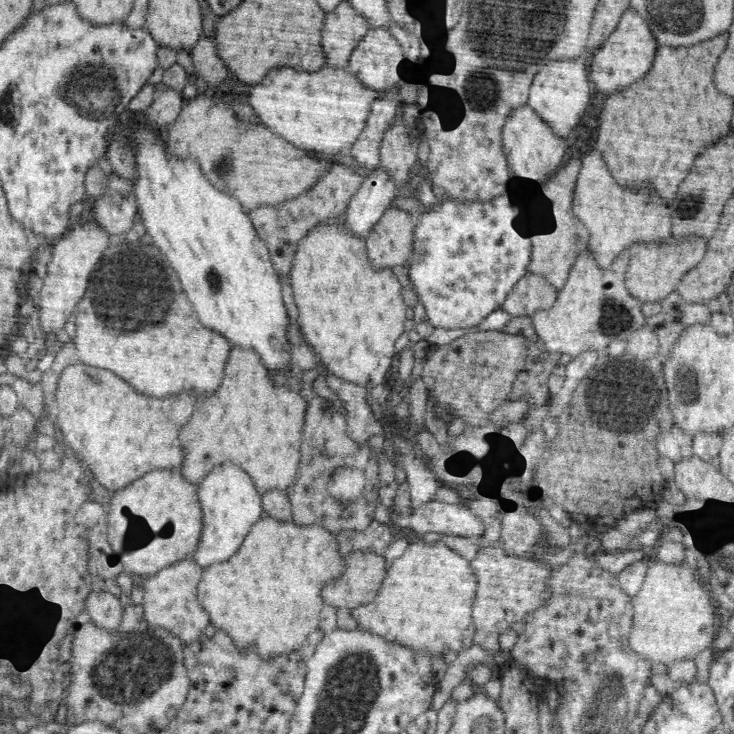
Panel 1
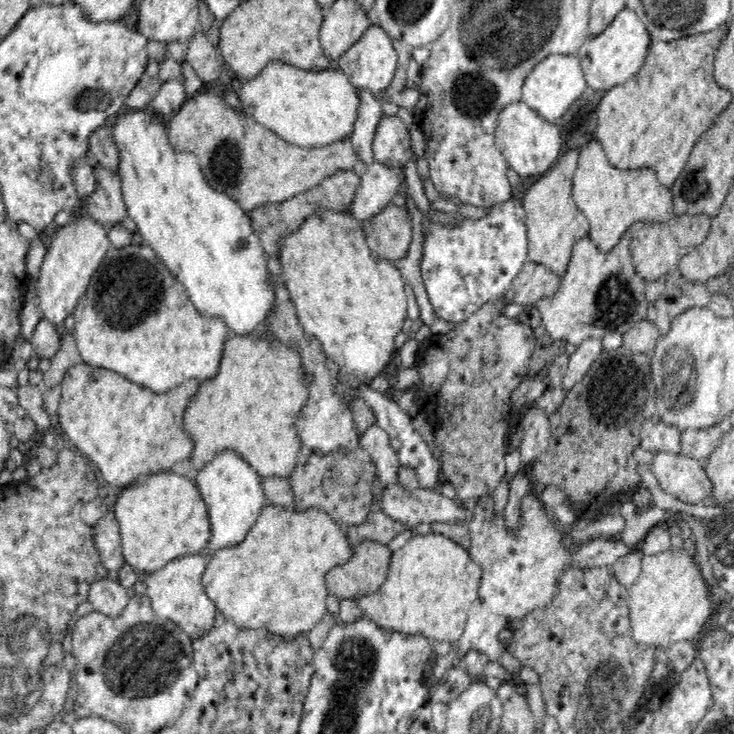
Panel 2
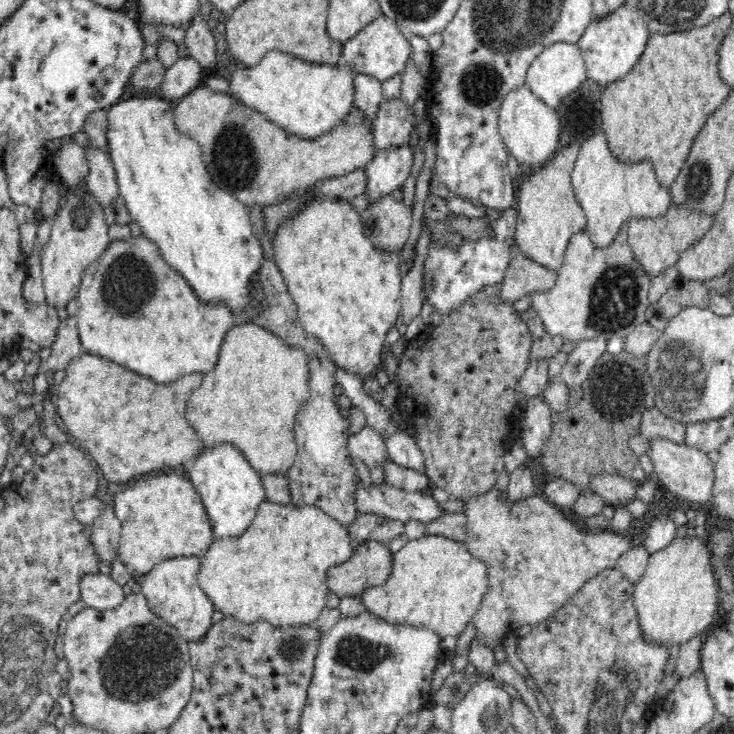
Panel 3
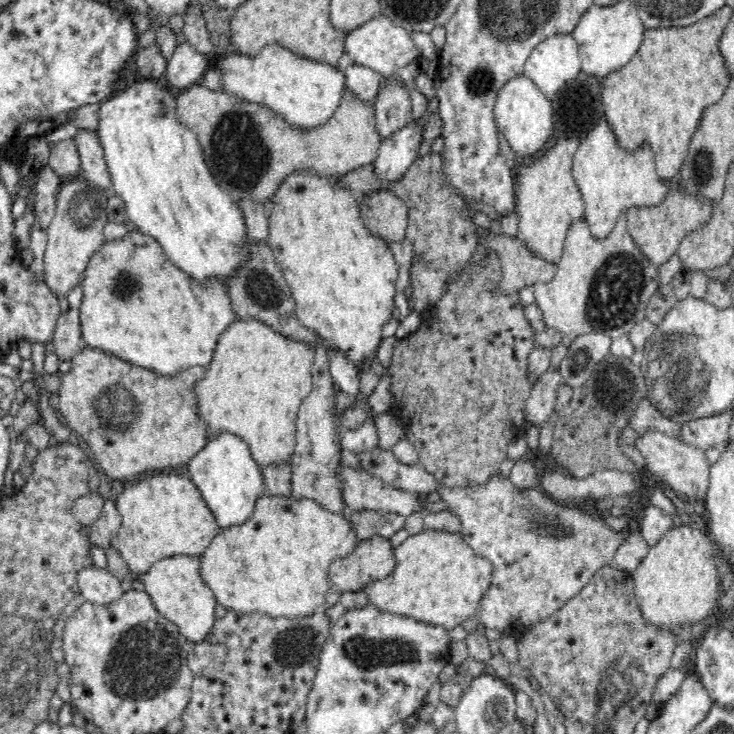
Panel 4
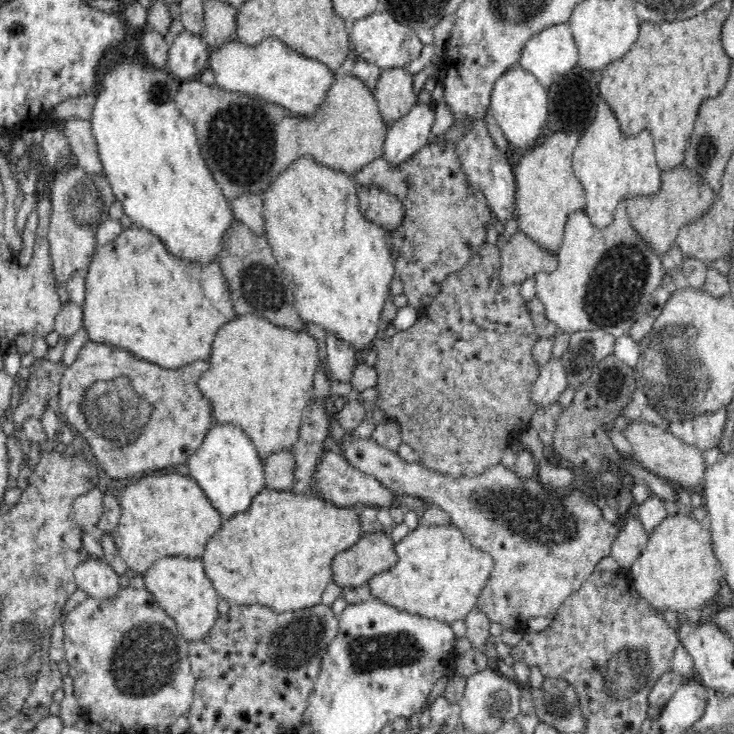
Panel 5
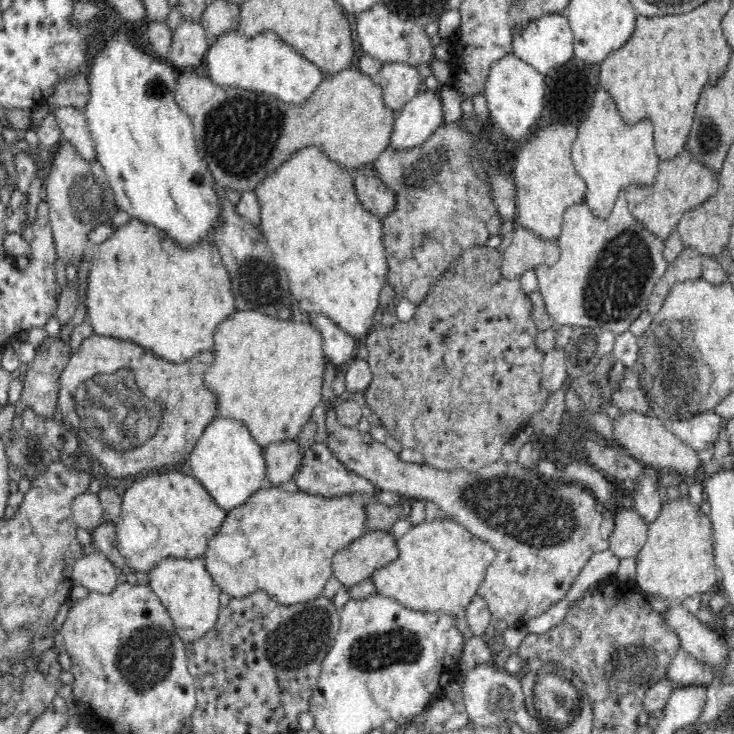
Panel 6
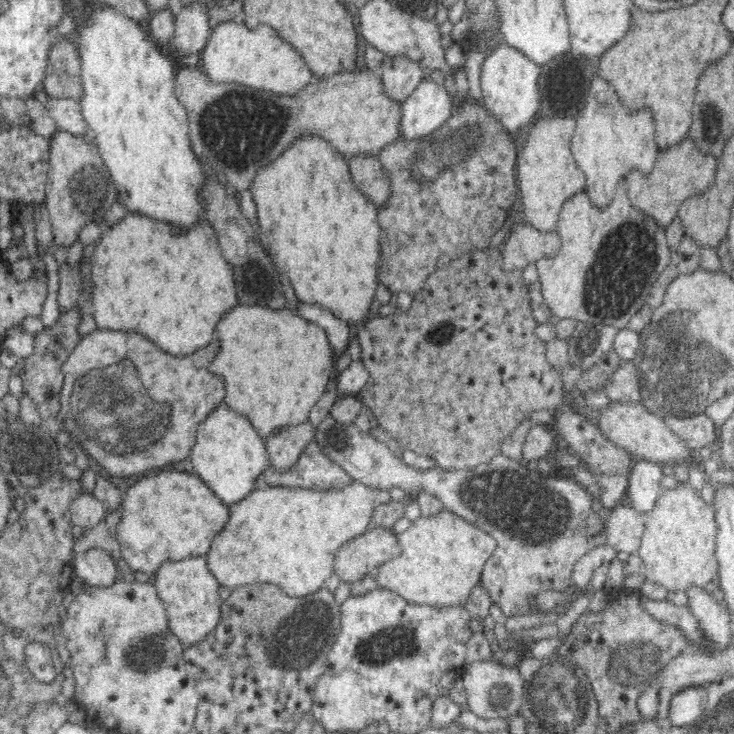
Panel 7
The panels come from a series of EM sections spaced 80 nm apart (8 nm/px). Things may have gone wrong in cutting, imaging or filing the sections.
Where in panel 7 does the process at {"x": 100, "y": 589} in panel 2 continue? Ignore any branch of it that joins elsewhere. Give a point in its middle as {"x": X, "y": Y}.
{"x": 96, "y": 567}

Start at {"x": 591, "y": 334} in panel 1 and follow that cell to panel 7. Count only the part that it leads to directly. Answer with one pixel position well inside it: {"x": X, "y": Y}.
{"x": 602, "y": 275}

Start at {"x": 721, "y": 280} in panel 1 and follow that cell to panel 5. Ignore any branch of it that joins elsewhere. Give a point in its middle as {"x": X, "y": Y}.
{"x": 710, "y": 238}

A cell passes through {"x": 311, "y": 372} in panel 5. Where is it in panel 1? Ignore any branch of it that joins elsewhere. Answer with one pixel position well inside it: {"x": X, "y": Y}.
{"x": 250, "y": 423}

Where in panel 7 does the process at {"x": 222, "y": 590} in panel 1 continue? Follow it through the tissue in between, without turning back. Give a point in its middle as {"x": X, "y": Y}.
{"x": 289, "y": 537}

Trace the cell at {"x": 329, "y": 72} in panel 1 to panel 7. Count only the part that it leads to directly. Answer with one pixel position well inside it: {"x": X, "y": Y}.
{"x": 258, "y": 58}

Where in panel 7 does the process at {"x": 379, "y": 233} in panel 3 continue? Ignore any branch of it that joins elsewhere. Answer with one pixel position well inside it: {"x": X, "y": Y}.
{"x": 370, "y": 178}

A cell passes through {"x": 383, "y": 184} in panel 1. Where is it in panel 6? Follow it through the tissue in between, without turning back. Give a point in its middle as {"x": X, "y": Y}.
{"x": 421, "y": 118}

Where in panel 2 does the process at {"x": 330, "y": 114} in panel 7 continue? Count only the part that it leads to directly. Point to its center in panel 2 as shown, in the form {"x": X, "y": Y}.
{"x": 258, "y": 168}

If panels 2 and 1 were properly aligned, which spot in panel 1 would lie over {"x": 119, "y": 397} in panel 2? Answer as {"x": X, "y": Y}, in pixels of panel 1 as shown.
{"x": 119, "y": 393}

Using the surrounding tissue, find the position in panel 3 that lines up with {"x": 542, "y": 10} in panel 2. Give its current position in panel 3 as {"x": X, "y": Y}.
{"x": 549, "y": 4}

